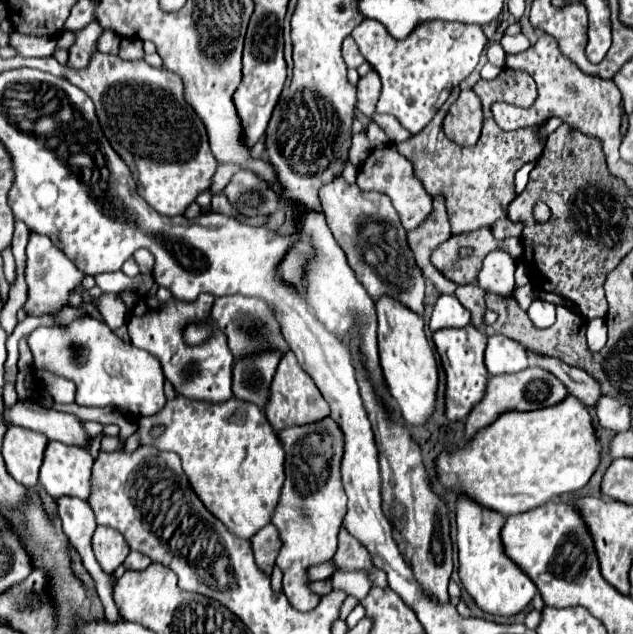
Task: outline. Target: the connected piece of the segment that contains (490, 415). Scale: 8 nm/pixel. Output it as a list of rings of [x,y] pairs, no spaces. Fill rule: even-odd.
[[[528,367],[520,373],[514,375],[496,375],[490,377],[486,383],[486,393],[484,399],[472,407],[468,419],[466,419],[466,437],[470,439],[476,431],[484,429],[486,425],[494,423],[498,419],[498,415],[506,413],[506,411],[532,411],[532,409],[544,409],[544,407],[552,407],[562,403],[568,397],[566,387],[548,371],[540,369],[540,367]],[[538,391],[540,391],[540,401],[538,401]]]

